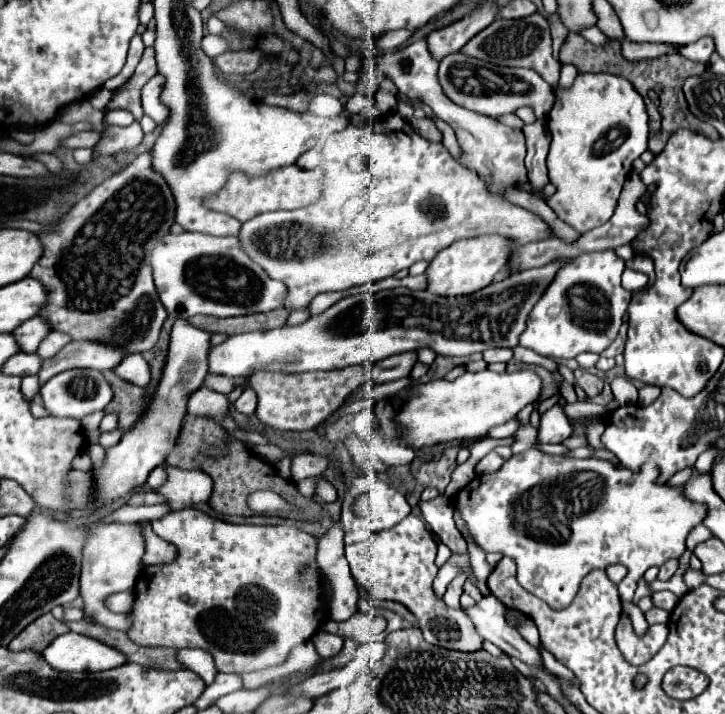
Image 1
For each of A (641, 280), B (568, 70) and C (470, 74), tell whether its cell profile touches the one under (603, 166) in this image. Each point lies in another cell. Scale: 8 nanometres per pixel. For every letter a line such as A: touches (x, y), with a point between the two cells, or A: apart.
A: apart
B: touches (570, 85)
C: touches (553, 103)

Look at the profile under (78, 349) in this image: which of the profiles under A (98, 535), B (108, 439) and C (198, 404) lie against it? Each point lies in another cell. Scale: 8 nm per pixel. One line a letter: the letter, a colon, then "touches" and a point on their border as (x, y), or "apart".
A: apart
B: apart
C: apart

